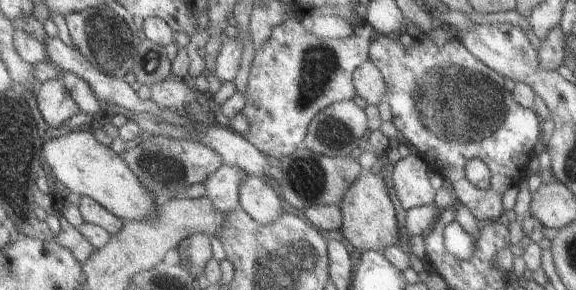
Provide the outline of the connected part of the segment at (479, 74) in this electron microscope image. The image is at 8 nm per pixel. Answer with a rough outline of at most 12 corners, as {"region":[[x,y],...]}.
{"region":[[369,33],[399,137],[445,178],[471,159],[504,195],[535,110],[450,38]]}

